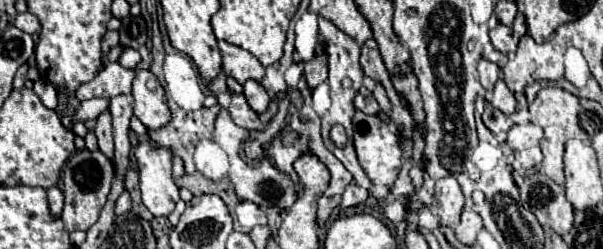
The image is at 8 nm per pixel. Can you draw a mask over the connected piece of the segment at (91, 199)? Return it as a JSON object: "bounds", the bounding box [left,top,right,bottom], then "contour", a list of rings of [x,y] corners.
{"bounds":[63,150,113,232],"contour":[[[79,150],[75,152],[63,166],[63,192],[65,192],[65,208],[63,208],[63,224],[69,232],[75,230],[89,230],[97,218],[99,212],[107,200],[111,180],[113,180],[113,164],[101,150],[89,152],[89,150]]]}

